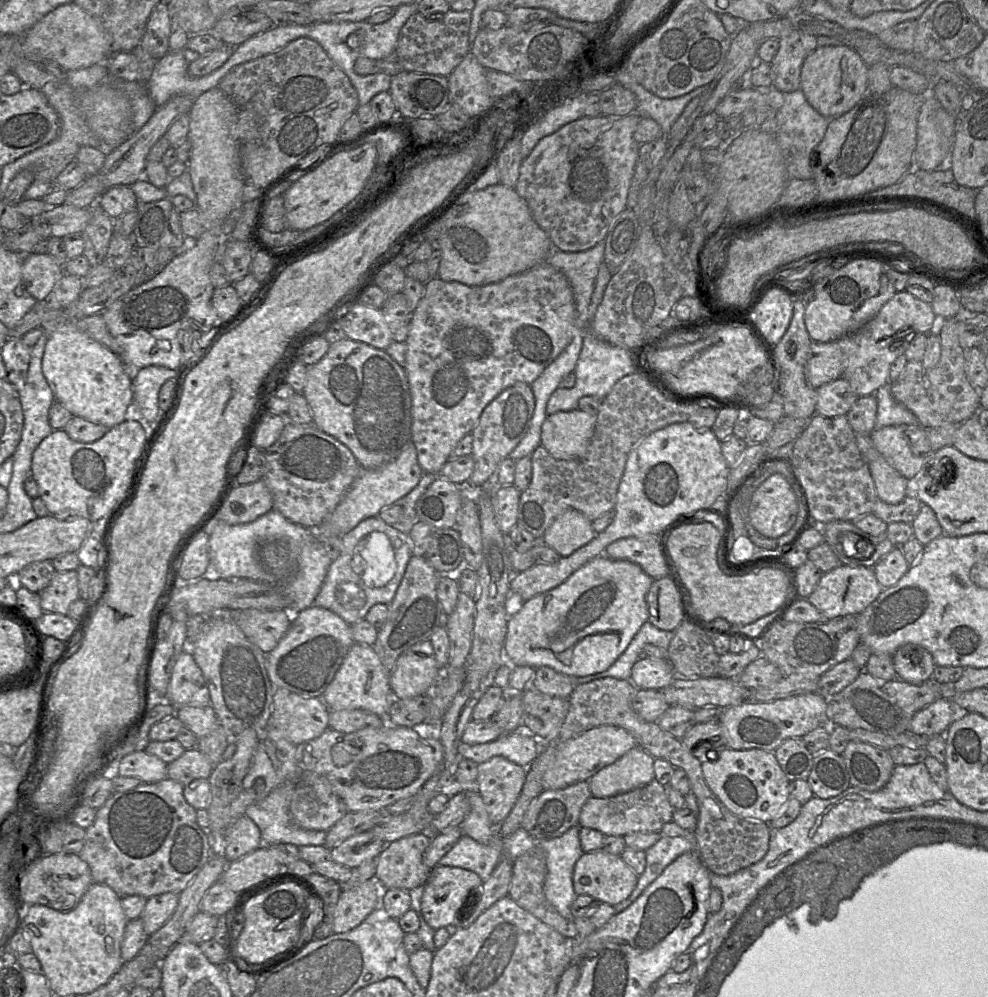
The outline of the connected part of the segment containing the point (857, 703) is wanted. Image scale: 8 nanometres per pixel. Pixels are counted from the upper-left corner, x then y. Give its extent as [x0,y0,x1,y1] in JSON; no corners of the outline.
[826,671,943,735]

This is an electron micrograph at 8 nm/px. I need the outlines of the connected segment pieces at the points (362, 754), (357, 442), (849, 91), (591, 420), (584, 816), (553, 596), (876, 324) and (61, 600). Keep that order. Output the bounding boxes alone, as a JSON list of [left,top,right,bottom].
[[299,725,443,812],[303,338,412,469],[800,46,868,118],[541,410,597,460],[578,779,675,837],[505,556,653,677],[836,290,938,397],[38,571,80,615]]

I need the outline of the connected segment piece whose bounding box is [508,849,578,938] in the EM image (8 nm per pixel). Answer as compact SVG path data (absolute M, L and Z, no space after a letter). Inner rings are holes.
M532 849L519 856L512 864L512 877L508 896L522 909L526 910L544 924L552 927L566 938L576 938L578 931L574 921L562 917L547 901L544 881L547 874L546 857L540 849Z

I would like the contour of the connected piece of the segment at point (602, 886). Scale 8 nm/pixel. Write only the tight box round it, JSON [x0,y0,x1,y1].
[573,850,638,906]

